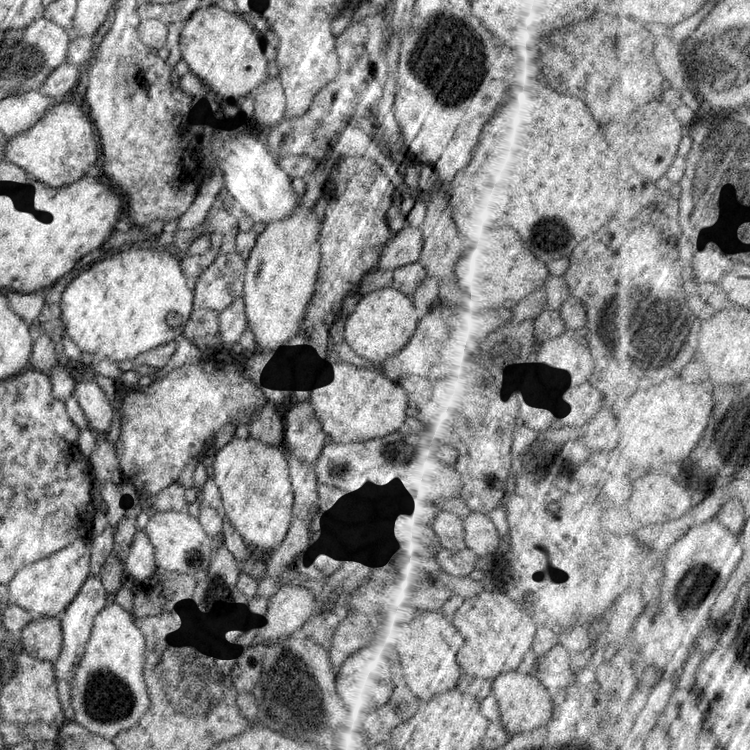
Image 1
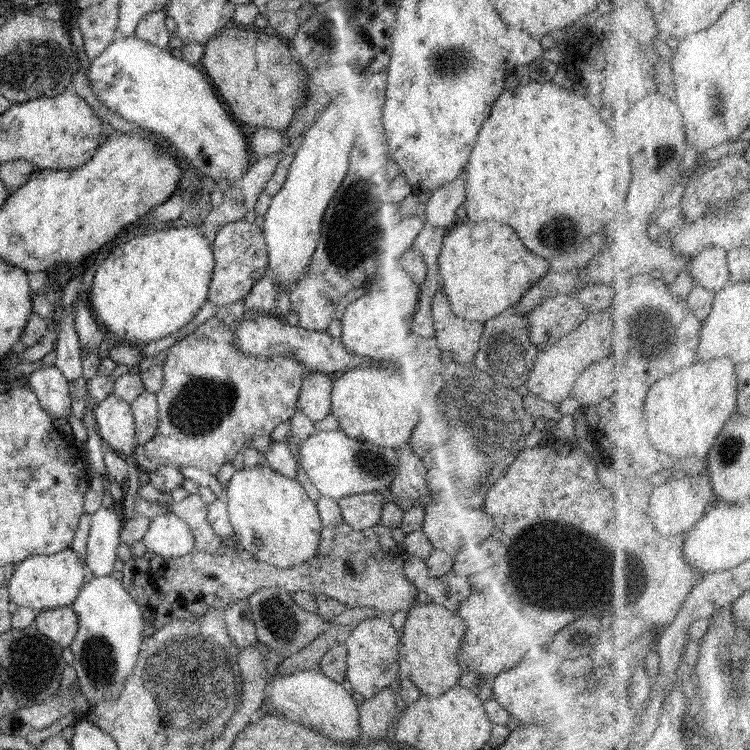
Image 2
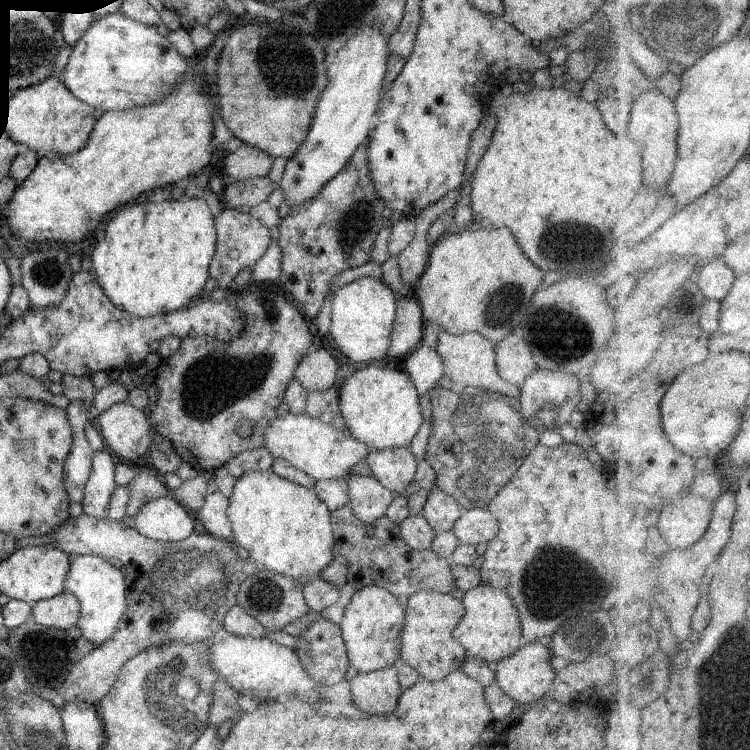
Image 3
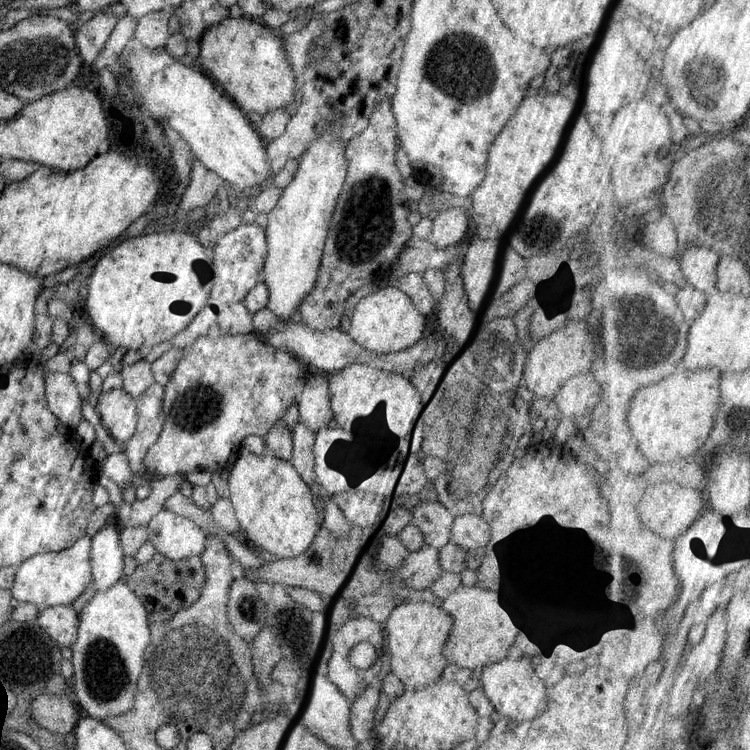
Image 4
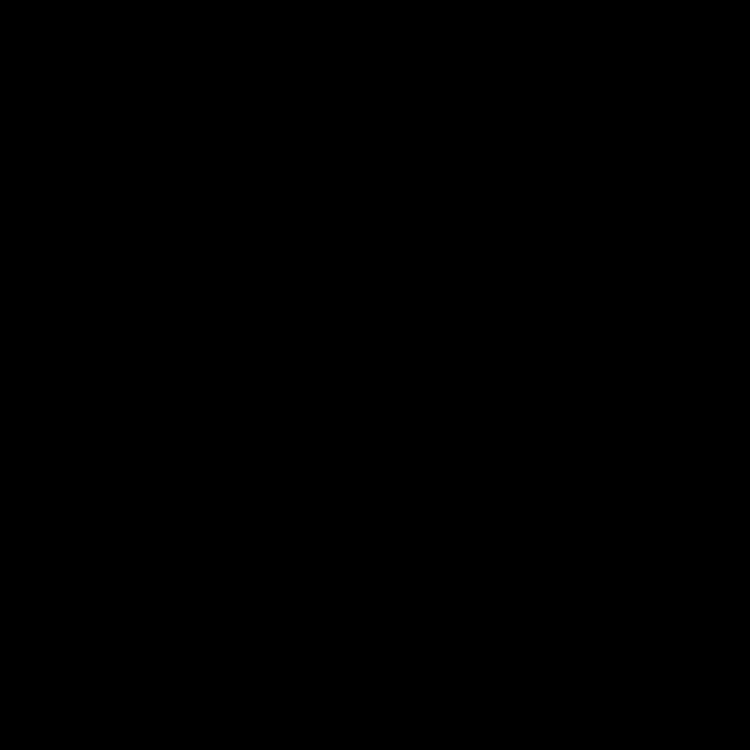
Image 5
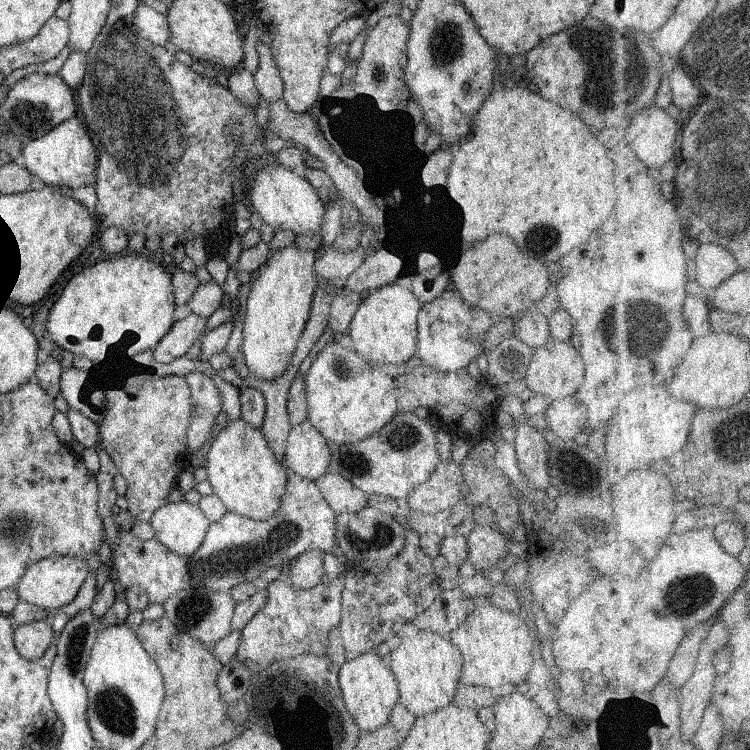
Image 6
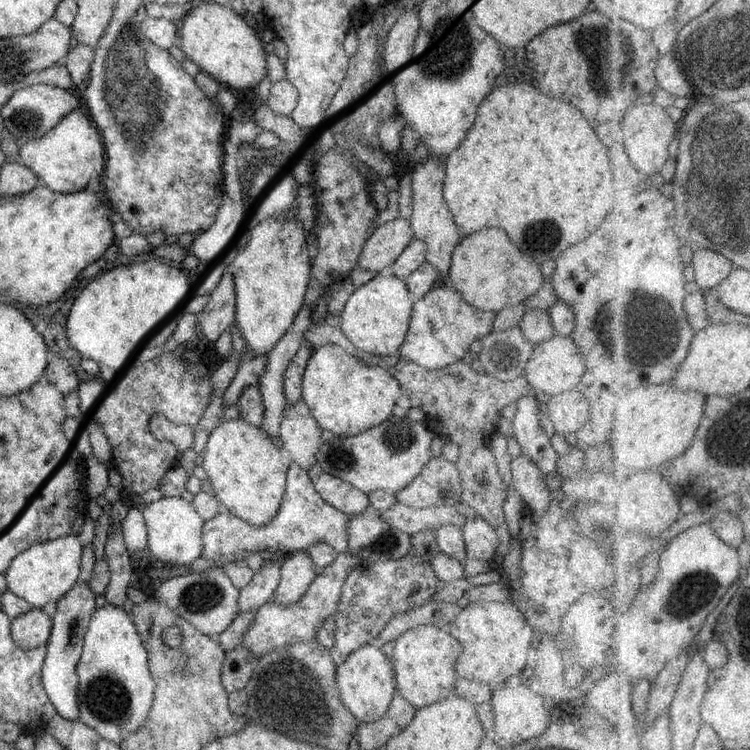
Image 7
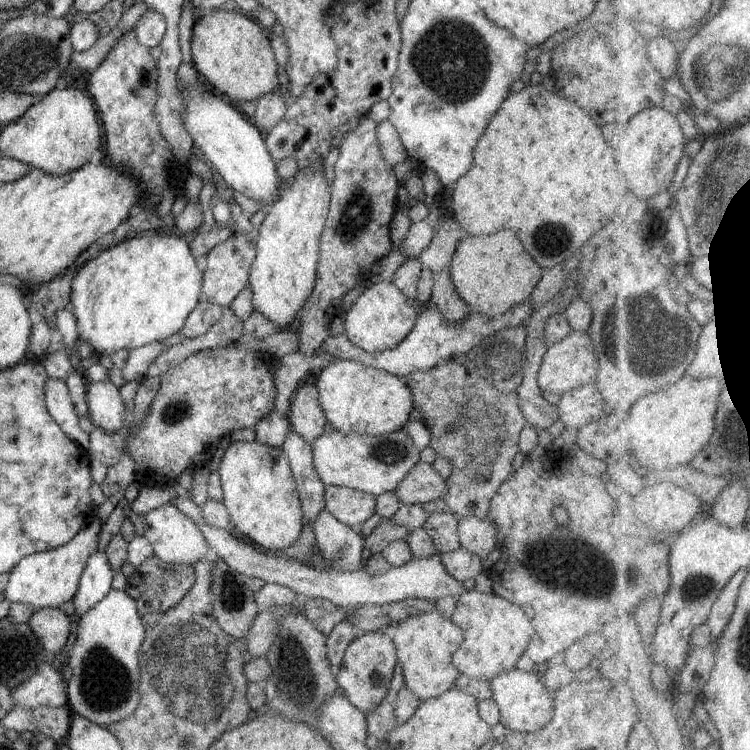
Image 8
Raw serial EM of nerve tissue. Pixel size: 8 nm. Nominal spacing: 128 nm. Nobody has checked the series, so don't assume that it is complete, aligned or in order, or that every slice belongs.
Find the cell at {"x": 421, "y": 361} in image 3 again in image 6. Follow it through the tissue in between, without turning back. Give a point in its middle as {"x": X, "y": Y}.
{"x": 385, "y": 329}

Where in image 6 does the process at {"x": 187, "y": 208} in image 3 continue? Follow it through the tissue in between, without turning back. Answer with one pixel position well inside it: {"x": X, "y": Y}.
{"x": 124, "y": 306}

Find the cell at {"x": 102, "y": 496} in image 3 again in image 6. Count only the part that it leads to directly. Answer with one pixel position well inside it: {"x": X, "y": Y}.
{"x": 66, "y": 689}

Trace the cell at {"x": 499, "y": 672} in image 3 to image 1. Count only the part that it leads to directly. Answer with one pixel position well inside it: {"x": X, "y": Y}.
{"x": 524, "y": 705}

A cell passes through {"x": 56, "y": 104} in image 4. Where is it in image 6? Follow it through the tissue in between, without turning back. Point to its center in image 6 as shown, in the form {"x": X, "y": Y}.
{"x": 65, "y": 160}

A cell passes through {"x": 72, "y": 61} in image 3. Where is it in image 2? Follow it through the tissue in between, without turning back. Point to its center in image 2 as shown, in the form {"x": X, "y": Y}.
{"x": 141, "y": 83}

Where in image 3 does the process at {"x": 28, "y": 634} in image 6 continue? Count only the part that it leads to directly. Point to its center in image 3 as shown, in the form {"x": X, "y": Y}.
{"x": 61, "y": 612}

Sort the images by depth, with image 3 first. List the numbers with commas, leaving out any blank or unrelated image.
3, 2, 4, 8, 1, 7, 6

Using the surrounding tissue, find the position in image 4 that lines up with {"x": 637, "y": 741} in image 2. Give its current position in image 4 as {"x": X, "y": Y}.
{"x": 636, "y": 747}

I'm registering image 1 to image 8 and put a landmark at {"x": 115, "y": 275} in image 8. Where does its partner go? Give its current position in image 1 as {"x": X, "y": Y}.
{"x": 114, "y": 280}

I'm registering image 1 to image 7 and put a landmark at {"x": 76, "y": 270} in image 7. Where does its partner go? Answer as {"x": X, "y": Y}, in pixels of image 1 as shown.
{"x": 65, "y": 265}

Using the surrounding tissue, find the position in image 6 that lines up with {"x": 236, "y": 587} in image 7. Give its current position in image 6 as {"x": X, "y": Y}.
{"x": 240, "y": 591}

